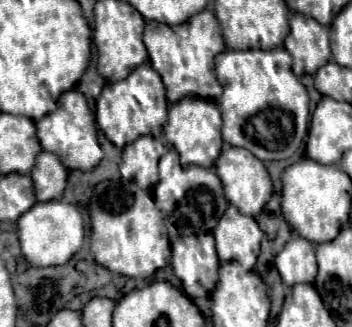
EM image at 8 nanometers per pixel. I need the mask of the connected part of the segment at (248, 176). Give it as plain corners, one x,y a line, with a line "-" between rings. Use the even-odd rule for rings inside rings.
226,145
220,153
220,157
216,159
214,167
216,167
216,175
220,175
224,195
230,201
230,205
238,207
238,211
242,215
252,215
252,217
258,215
272,195
272,181
266,171
266,165
260,163
260,159
256,159
250,151

